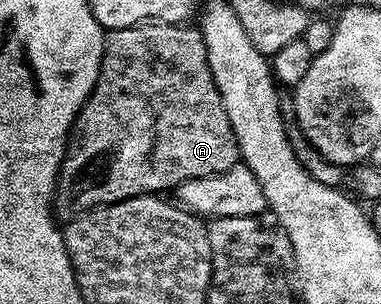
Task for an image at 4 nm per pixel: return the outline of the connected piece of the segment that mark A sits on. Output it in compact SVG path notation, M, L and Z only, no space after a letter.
M149 22L135 24L132 28L114 28L107 33L104 42L104 61L100 63L100 73L96 79L96 89L88 95L88 100L80 107L76 116L74 135L70 140L70 151L65 155L64 165L60 167L60 179L56 181L54 212L57 217L71 218L91 208L99 208L102 204L122 202L126 198L164 194L175 190L182 182L190 178L206 178L210 174L222 174L230 170L240 160L240 148L234 138L234 130L230 126L230 118L226 118L226 110L220 104L220 95L212 81L208 69L208 47L204 44L204 36L199 27L182 24L161 24Z

